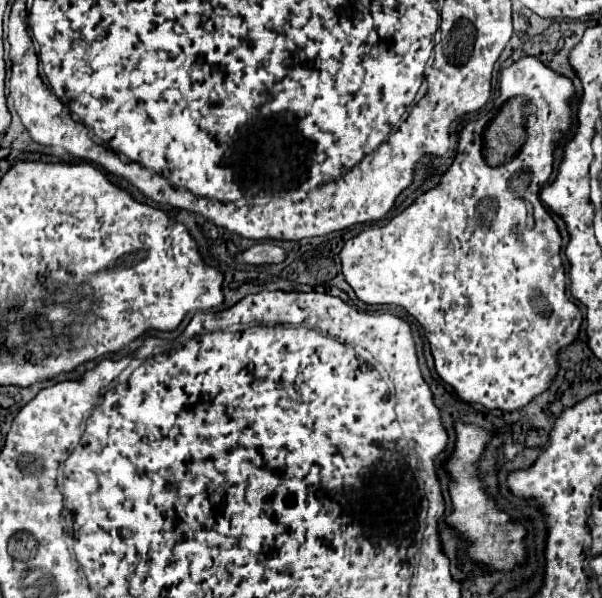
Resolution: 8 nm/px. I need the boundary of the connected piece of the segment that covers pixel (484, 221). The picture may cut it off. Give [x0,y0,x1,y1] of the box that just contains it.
[340,55,582,411]

